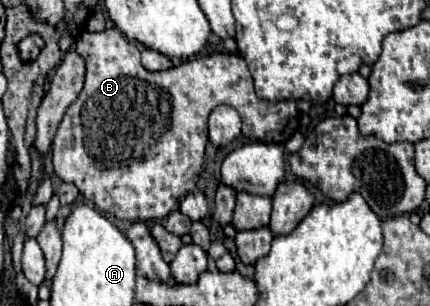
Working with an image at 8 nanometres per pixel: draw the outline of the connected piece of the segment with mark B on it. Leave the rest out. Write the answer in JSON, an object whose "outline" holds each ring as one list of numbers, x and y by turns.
{"outline":[[105,29,105,31,99,31,99,33,83,33,79,39,77,39,77,53,85,59,87,63,87,77,85,77,85,87,83,91,79,93,79,97,69,105,69,109,65,111,65,117,57,129,57,135,53,139,53,145,51,145,51,153,53,153,53,167,55,167,55,173,57,177,61,177,63,181,67,183,73,183,81,195,87,199,87,201,93,201,97,205,97,209,109,213,109,215,115,215,117,219,123,219,123,221,155,221,155,219,163,219,167,217,167,213,171,213,173,209,177,209,179,201,195,189,199,177,201,177,201,171,203,171,203,155,205,155,205,149,199,149,199,153,195,153,195,123,203,123,207,121,209,113,213,107,221,105,221,103,227,103,231,107,237,109,239,117,241,117,241,133,243,137,251,139,251,141,261,141,261,143,285,143,293,131,297,131,299,127,299,113,297,113,297,105,295,101,281,101,281,103,269,103,269,101,263,101,255,95,253,91,253,81,251,81,251,73,247,69,247,63,241,55,229,55,229,53,213,53,209,57,199,57,199,59,191,59,191,61,185,61,177,67,171,67,163,73,151,73,147,69,143,69,141,61,139,61,139,51,137,51,137,45,135,43,129,43,129,39,117,29]]}

